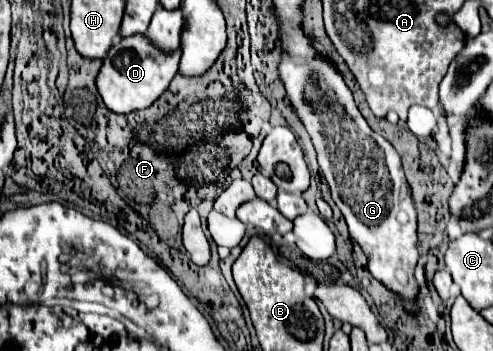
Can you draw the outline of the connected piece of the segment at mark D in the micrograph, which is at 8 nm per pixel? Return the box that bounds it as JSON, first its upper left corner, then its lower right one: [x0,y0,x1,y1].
[97,37,181,113]

